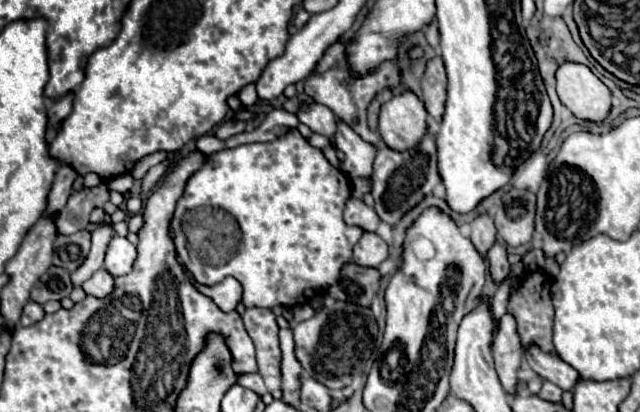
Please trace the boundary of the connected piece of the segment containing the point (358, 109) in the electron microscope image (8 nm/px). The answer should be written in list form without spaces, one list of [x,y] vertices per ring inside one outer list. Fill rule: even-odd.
[[[347,38],[345,42],[337,40],[325,50],[325,56],[319,62],[317,70],[305,82],[305,94],[309,98],[313,98],[315,102],[331,108],[333,114],[341,122],[351,126],[361,138],[375,142],[375,134],[369,132],[369,128],[367,128],[367,106],[377,96],[377,92],[381,92],[383,88],[391,88],[391,90],[401,88],[401,68],[399,68],[399,60],[389,60],[389,62],[379,64],[375,70],[371,70],[371,72],[363,74],[363,76],[355,76],[355,72],[351,72],[351,62],[345,60],[345,44],[347,42],[351,44],[351,40],[353,38]]]

